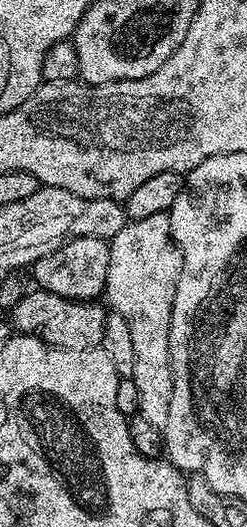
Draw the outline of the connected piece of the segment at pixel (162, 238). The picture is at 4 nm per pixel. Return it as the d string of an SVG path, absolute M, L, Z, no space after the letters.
M159 214L158 216L146 216L146 220L128 220L125 221L122 232L110 239L108 242L110 248L110 272L106 272L106 288L103 297L108 298L107 305L110 307L111 313L123 316L126 319L127 326L130 327L130 337L134 343L134 372L132 379L134 385L138 388L138 408L140 414L146 416L146 420L150 420L150 424L154 424L154 428L163 431L166 420L170 416L170 400L174 397L174 376L172 375L172 361L170 360L170 316L174 312L174 292L178 288L178 276L182 272L182 260L180 259L180 248L172 240L170 232L170 220L167 214Z

